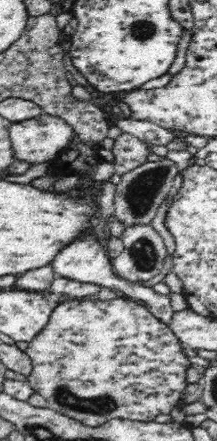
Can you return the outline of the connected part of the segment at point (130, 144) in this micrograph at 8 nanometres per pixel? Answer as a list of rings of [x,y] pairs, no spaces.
[[[122,132],[113,139],[111,152],[113,152],[114,176],[116,178],[133,168],[147,162],[147,156],[151,153],[151,145],[134,135]]]

